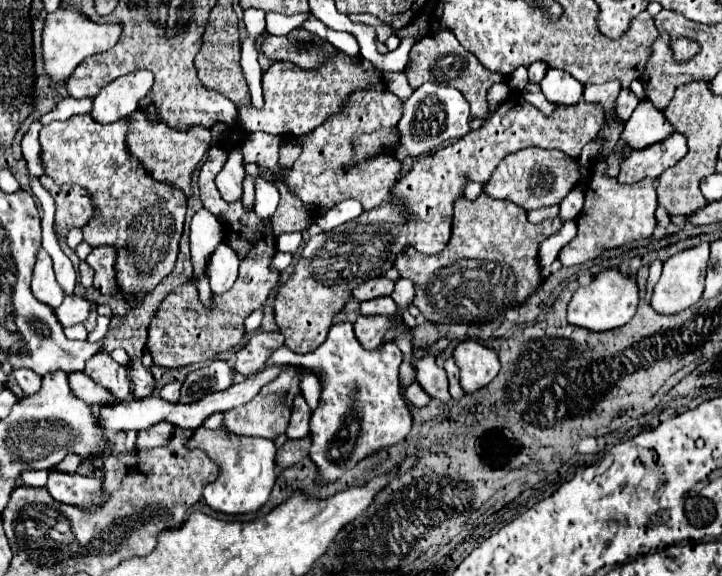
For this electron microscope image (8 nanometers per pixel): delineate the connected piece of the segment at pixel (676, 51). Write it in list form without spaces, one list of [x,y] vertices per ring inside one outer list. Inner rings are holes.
[[[690,38],[672,40],[670,48],[672,48],[672,56],[676,62],[686,62],[700,52],[700,44],[696,44],[696,40],[690,40]]]

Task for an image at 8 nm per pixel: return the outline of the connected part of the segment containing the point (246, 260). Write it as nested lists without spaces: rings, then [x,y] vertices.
[[[211,147],[208,158],[200,170],[198,186],[200,198],[206,210],[212,214],[224,214],[226,218],[226,238],[228,246],[236,250],[240,258],[240,276],[232,290],[222,296],[214,296],[216,308],[204,308],[198,300],[196,286],[192,282],[178,286],[172,294],[168,294],[152,322],[148,324],[148,340],[146,350],[152,356],[156,366],[164,368],[180,368],[196,362],[208,362],[214,354],[234,348],[244,336],[244,318],[248,318],[254,310],[262,308],[268,294],[278,286],[278,272],[272,272],[268,264],[276,254],[276,238],[270,228],[270,220],[260,220],[254,212],[246,214],[242,202],[226,204],[220,198],[220,192],[214,184],[216,174],[222,170],[227,161],[227,154],[220,147]]]

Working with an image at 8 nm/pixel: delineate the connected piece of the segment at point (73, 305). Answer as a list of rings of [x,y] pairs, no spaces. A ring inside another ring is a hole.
[[[72,294],[72,296],[66,296],[64,302],[62,302],[58,308],[54,308],[54,316],[56,316],[58,322],[66,328],[66,326],[74,326],[74,324],[84,322],[84,320],[88,318],[88,312],[90,312],[94,306],[96,306],[96,304],[84,300],[82,296]]]

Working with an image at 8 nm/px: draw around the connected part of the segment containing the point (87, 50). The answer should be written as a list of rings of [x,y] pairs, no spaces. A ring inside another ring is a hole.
[[[56,10],[46,16],[44,30],[42,30],[42,58],[46,76],[52,82],[64,82],[72,74],[72,70],[86,58],[98,52],[112,48],[120,38],[120,24],[94,24],[80,12],[72,10]]]

